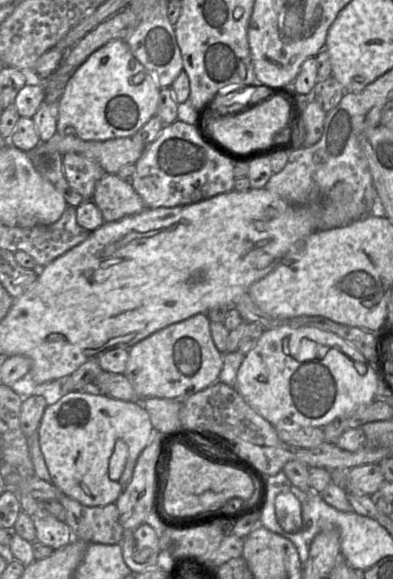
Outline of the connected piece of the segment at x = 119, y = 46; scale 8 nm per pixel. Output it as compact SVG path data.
M111 40L94 51L67 82L56 106L57 133L59 136L75 135L84 141L131 137L156 115L159 93L156 79L133 55L127 42Z

